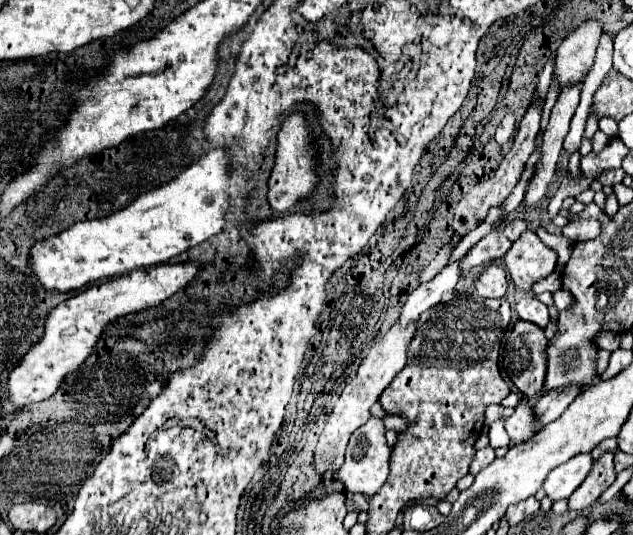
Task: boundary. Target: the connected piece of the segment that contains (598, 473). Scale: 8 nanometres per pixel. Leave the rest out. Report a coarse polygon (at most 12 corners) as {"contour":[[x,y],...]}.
{"contour":[[603,452],[593,472],[569,498],[583,512],[615,482],[615,452]]}

